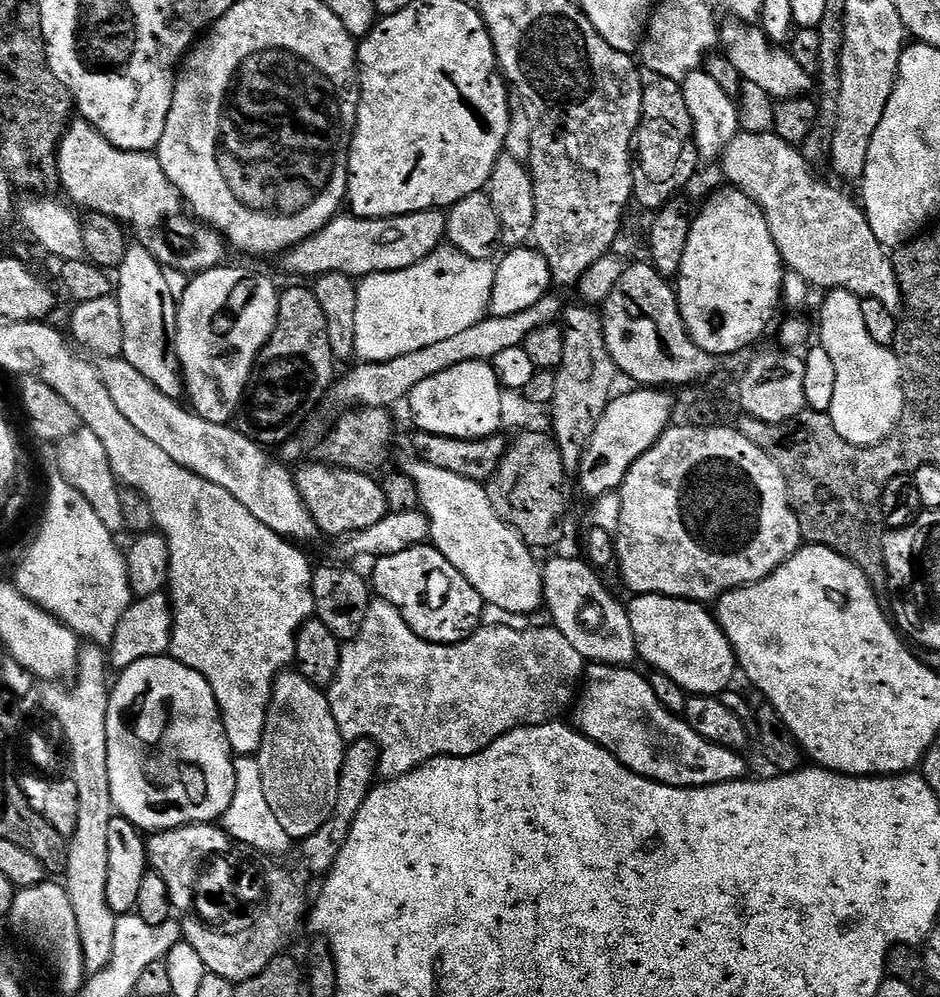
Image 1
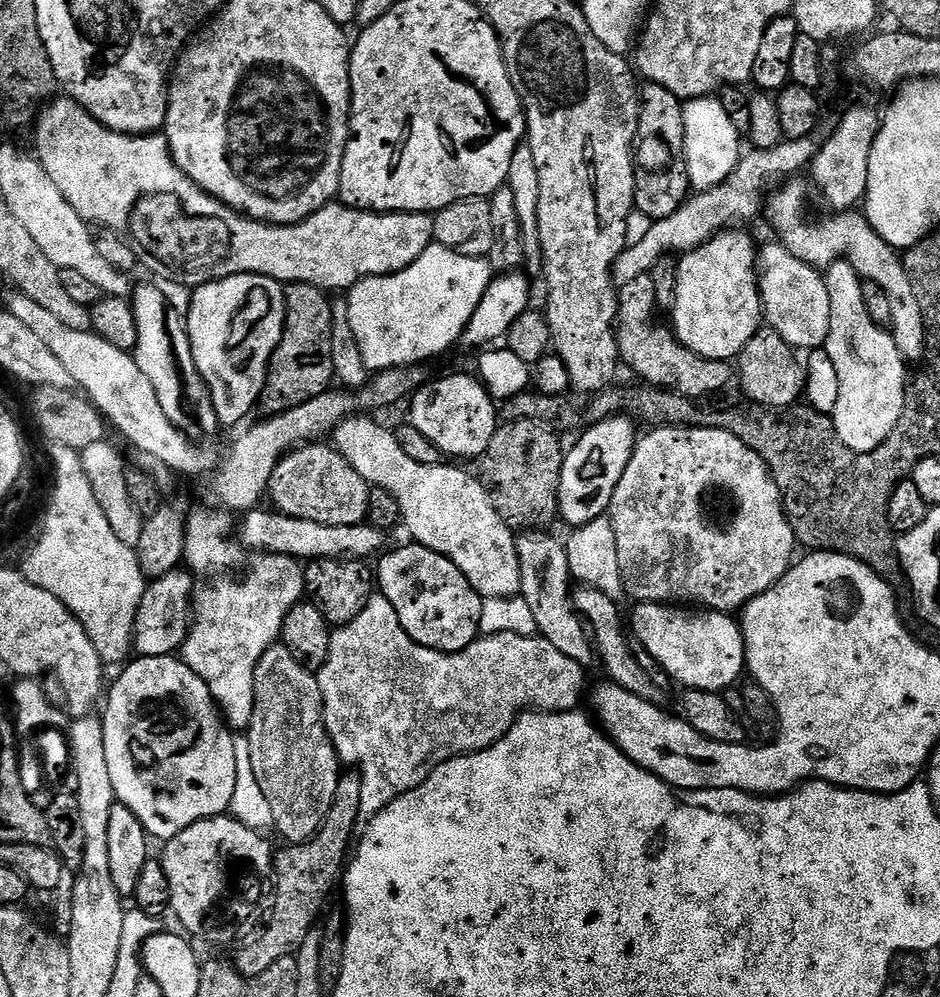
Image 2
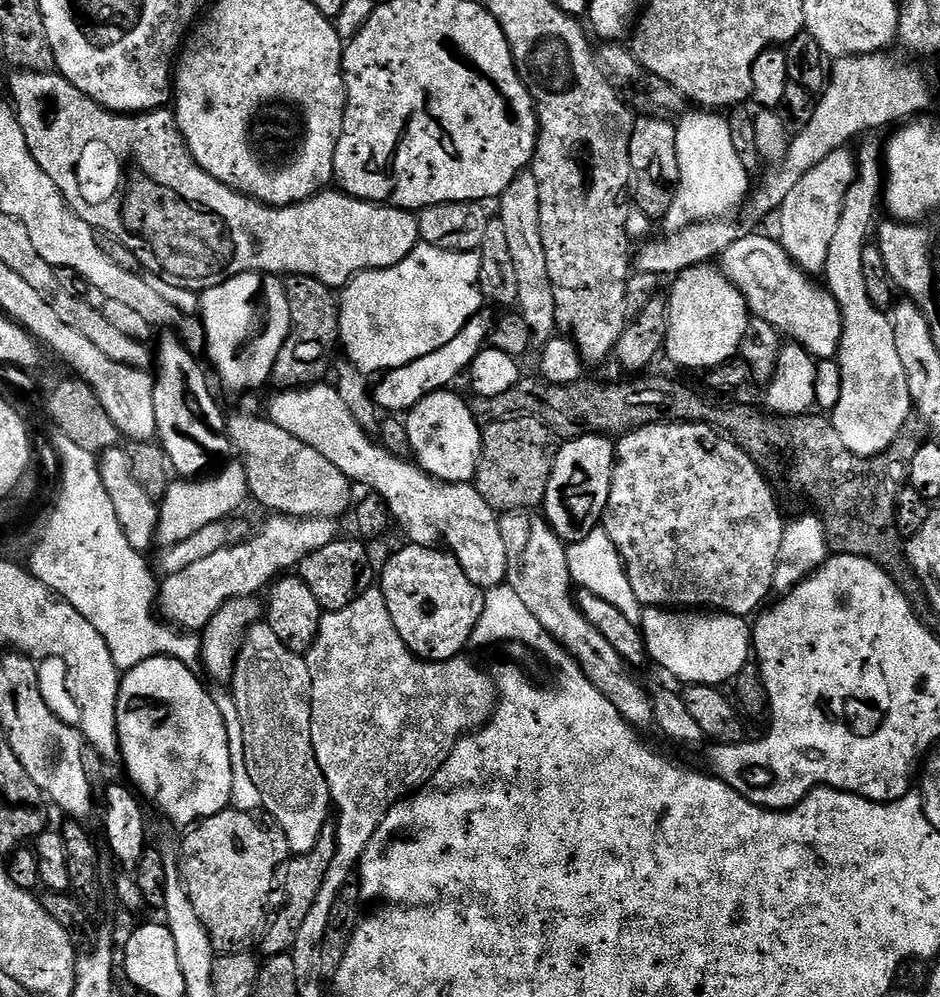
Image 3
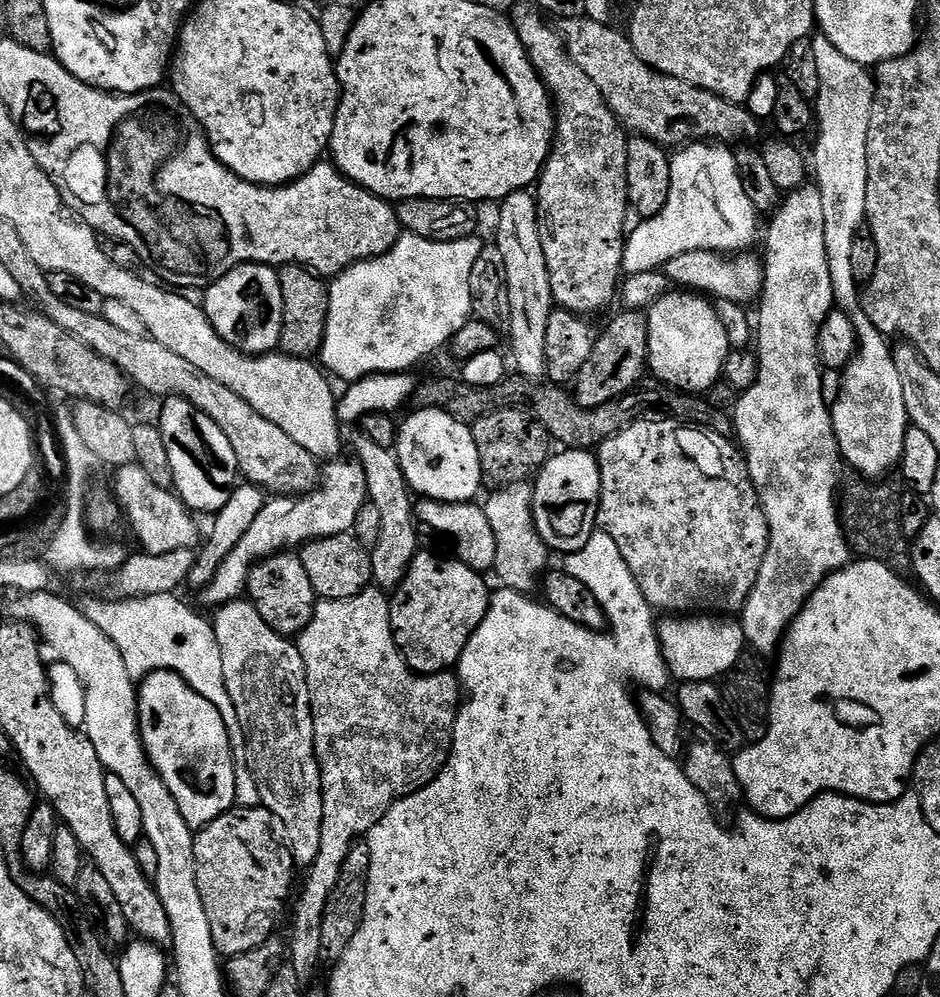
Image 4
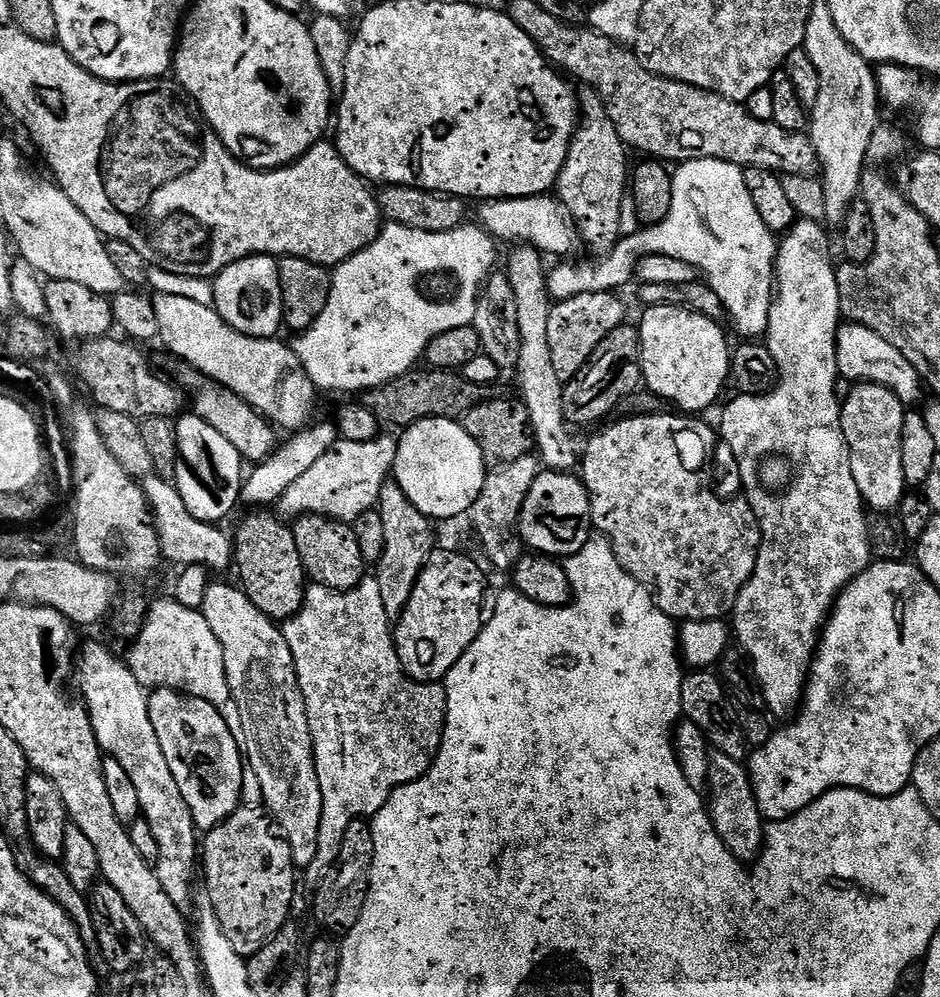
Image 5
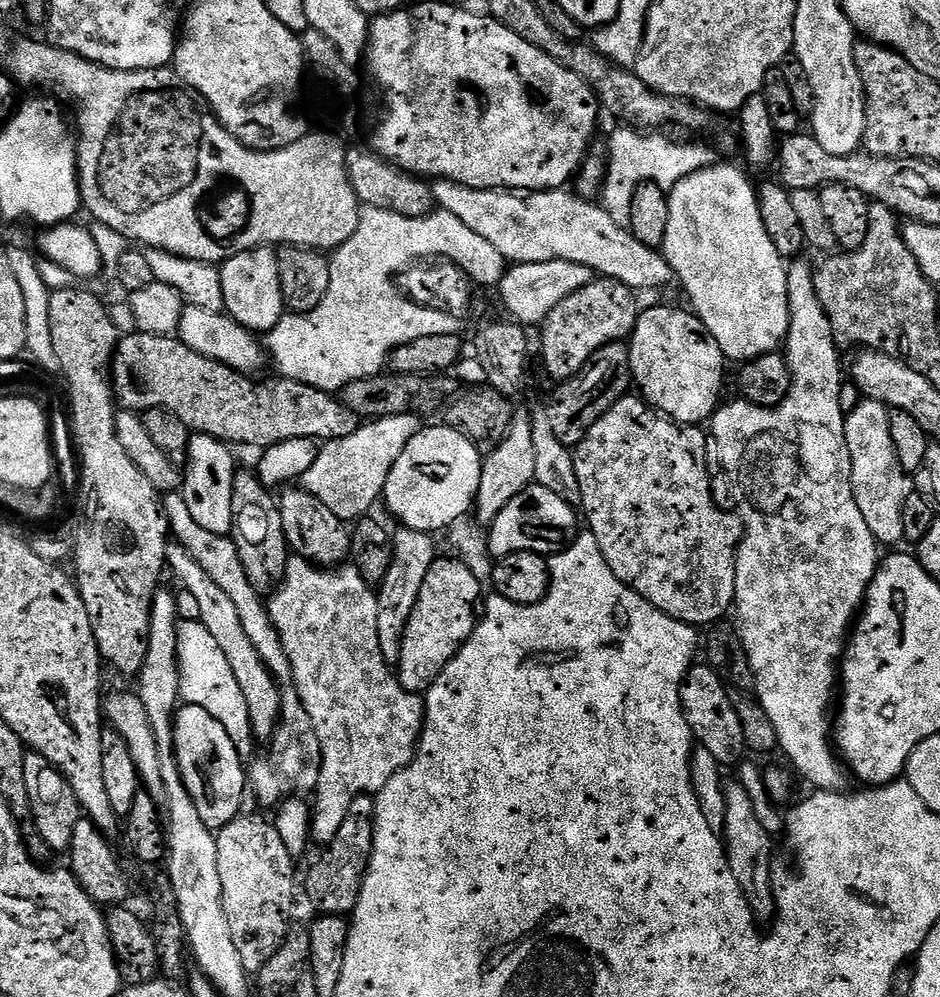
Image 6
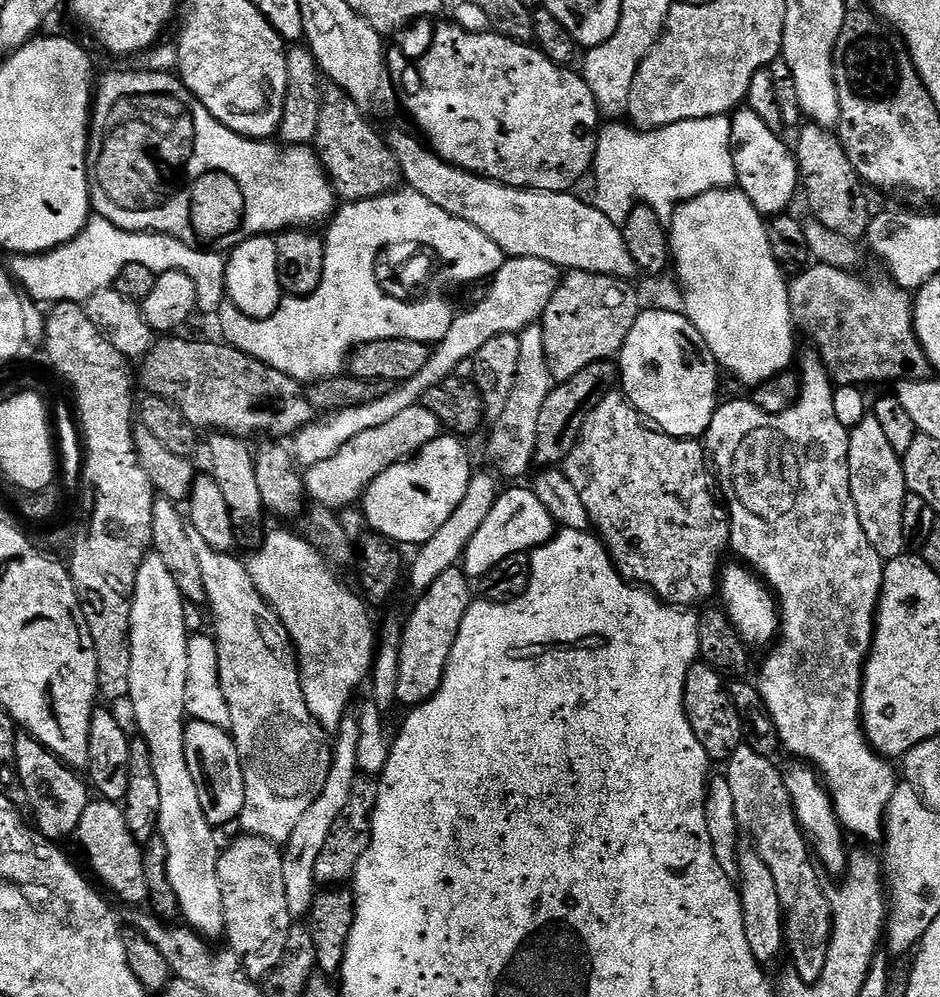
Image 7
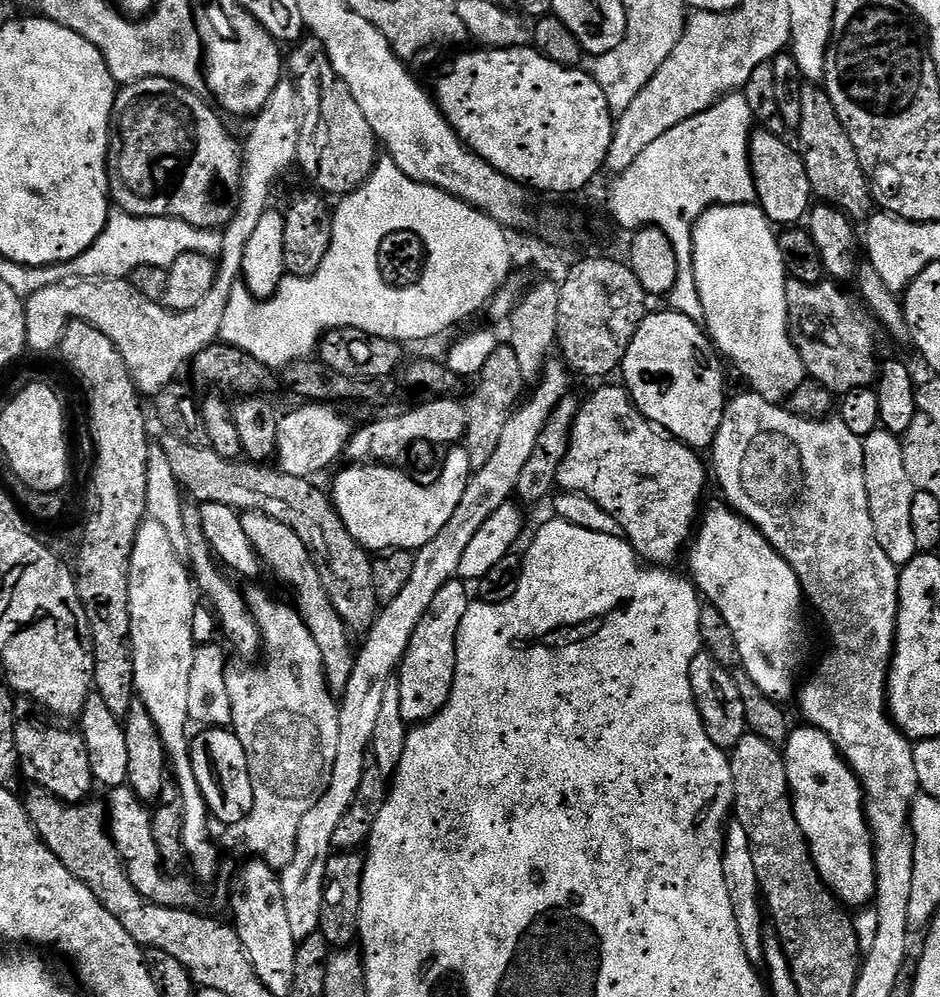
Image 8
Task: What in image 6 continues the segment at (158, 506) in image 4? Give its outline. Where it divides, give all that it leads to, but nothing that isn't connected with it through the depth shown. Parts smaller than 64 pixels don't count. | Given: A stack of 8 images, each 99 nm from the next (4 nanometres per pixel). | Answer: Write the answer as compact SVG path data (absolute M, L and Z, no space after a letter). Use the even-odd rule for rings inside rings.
M179 491L167 493L163 497L162 511L168 521L168 527L175 543L184 547L194 558L194 562L198 562L198 566L202 566L202 570L206 570L206 574L210 574L210 578L214 578L214 582L218 582L218 586L230 598L230 602L234 602L234 606L238 606L242 630L246 630L246 638L250 638L250 642L254 642L254 650L258 650L268 671L276 677L277 681L287 681L292 675L292 667L284 653L282 638L275 626L272 625L272 619L268 617L268 610L261 593L256 592L254 586L246 578L246 570L243 568L242 562L239 561L238 550L235 548L231 535L219 536L198 526L194 514L190 514L190 506L186 506L183 495Z

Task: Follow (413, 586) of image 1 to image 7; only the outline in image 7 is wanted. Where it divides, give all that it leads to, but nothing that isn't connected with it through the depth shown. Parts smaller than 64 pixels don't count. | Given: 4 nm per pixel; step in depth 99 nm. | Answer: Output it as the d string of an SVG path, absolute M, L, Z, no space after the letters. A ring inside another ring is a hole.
M459 567L442 573L432 583L432 587L419 597L416 609L408 616L408 624L403 625L400 637L400 665L398 666L398 686L396 699L402 705L415 706L426 703L440 689L444 671L450 658L450 650L456 641L462 618L474 595L468 589L469 577Z

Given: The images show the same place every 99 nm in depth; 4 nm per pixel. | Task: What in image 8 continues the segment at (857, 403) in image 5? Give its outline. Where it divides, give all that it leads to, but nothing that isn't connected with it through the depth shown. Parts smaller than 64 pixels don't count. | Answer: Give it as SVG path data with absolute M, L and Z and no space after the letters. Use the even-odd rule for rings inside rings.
M877 430L863 437L862 443L864 446L864 481L866 482L868 509L870 510L870 518L874 522L876 541L878 546L882 546L882 550L890 558L890 562L894 562L898 566L909 564L918 555L918 549L914 542L914 530L910 526L910 506L914 489L902 462L901 441L891 431Z

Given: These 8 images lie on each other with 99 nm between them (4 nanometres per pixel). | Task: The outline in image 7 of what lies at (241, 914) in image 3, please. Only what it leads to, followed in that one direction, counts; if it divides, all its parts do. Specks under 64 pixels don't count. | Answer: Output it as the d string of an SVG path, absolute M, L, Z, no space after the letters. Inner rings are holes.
M240 834L240 837L220 852L218 862L218 878L222 886L222 906L224 907L224 936L228 940L227 947L240 957L244 971L249 976L259 977L259 972L271 974L275 972L277 958L283 957L288 946L288 932L291 930L294 917L288 909L290 891L284 881L283 862L281 849L271 840L264 840L261 836Z

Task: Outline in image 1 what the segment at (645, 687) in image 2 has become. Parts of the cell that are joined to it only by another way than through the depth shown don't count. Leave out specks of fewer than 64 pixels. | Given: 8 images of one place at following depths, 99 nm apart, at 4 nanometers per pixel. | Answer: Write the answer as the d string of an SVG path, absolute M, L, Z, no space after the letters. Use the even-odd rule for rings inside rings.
M556 556L553 560L543 561L544 608L552 615L551 627L557 628L589 665L635 665L638 655L628 609L612 597L603 578L595 572L597 569L587 559L584 560L575 560L572 556ZM587 608L596 608L600 615L600 625L597 628L587 628L584 625L583 616Z

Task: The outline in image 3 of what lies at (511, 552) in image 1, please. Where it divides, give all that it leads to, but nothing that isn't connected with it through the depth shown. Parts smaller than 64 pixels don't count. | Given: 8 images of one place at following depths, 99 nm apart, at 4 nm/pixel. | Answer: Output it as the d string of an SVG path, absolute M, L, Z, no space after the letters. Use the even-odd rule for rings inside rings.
M317 382L302 388L289 388L277 391L277 396L268 404L267 419L282 430L294 434L298 442L306 442L306 446L314 446L322 458L334 462L342 474L352 481L353 485L360 484L369 493L380 496L392 511L393 521L408 535L407 539L413 544L439 545L439 540L444 540L443 547L455 556L456 561L462 566L466 578L474 582L474 586L482 589L501 587L508 579L506 566L506 542L502 542L500 529L500 516L478 494L478 490L471 483L447 484L427 476L415 463L399 460L394 454L384 449L384 445L377 442L366 429L350 414L346 402L342 402L342 394L328 382Z

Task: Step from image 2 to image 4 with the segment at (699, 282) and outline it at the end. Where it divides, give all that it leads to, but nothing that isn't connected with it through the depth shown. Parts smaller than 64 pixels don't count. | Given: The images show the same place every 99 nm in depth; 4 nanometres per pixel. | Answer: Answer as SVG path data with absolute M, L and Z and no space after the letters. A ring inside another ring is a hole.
M670 290L658 303L647 309L648 333L648 366L651 375L659 380L661 384L667 384L670 388L678 388L682 392L693 394L707 393L707 388L716 384L716 379L721 379L724 363L728 361L730 345L725 317L716 313L717 305L711 299L697 294L691 290Z

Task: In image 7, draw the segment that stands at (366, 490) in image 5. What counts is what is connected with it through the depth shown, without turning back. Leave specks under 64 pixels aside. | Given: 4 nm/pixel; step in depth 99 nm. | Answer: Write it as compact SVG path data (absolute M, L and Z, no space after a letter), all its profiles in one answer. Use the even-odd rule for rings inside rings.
M418 403L410 410L402 410L391 422L382 426L374 426L374 430L366 430L366 434L358 434L358 438L350 438L338 454L326 458L326 462L318 462L303 473L304 487L307 495L316 500L317 505L341 510L359 501L367 488L371 488L374 478L382 474L390 466L415 457L420 449L425 448L431 440L441 439L442 421L423 403Z

